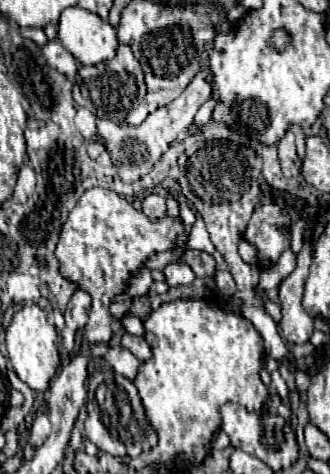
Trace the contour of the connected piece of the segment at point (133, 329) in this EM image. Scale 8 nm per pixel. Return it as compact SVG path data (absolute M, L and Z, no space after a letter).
M132 315L123 316L121 322L128 333L136 336L143 336L144 334L143 321L138 317Z

